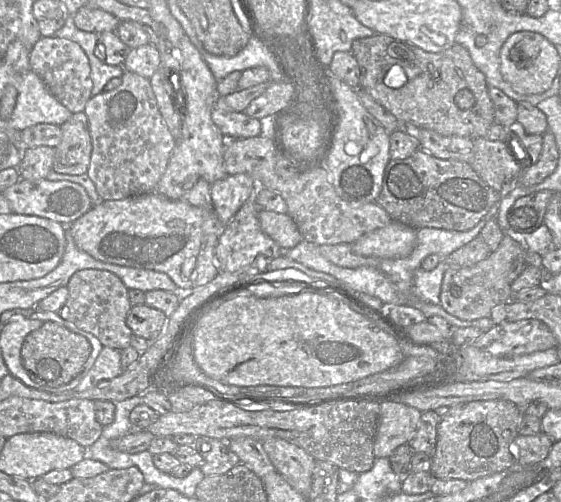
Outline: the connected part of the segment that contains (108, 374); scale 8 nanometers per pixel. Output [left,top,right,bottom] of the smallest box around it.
[67,347,122,391]

